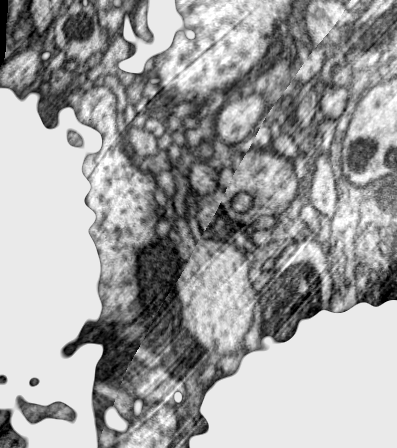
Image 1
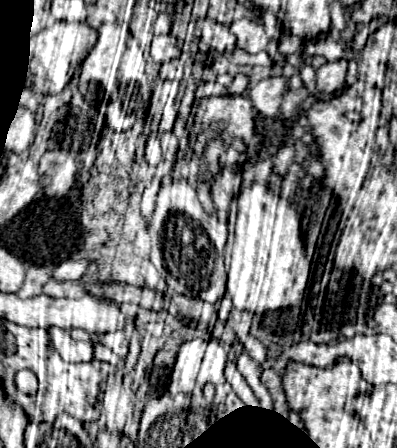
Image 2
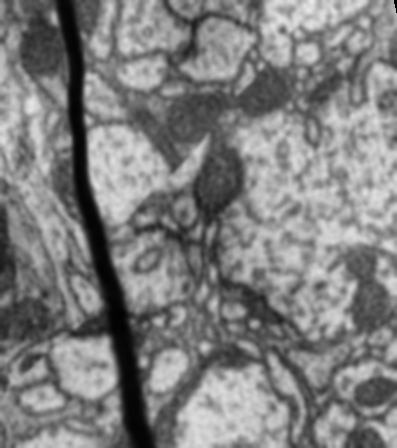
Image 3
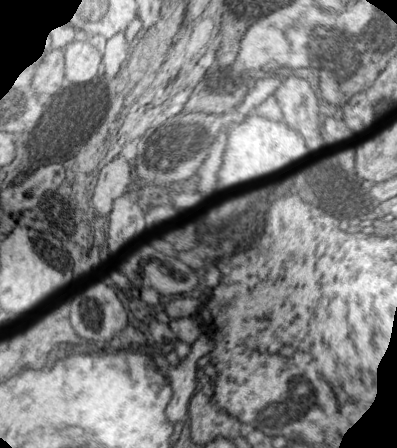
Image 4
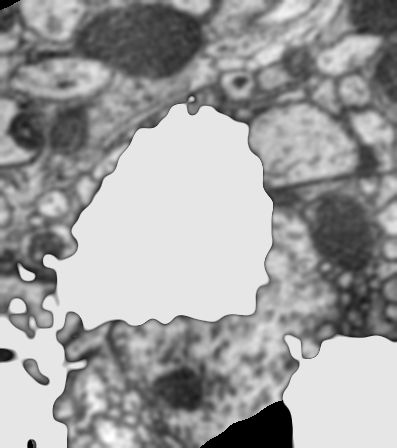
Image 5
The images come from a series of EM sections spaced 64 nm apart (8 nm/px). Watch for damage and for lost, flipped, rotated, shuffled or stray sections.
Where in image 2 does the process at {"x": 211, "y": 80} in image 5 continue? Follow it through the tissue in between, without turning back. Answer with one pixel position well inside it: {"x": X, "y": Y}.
{"x": 162, "y": 96}

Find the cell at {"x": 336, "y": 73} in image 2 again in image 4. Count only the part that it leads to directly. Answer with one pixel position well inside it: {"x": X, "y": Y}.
{"x": 187, "y": 330}

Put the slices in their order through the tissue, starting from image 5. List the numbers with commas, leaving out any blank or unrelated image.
5, 4, 3, 1, 2

